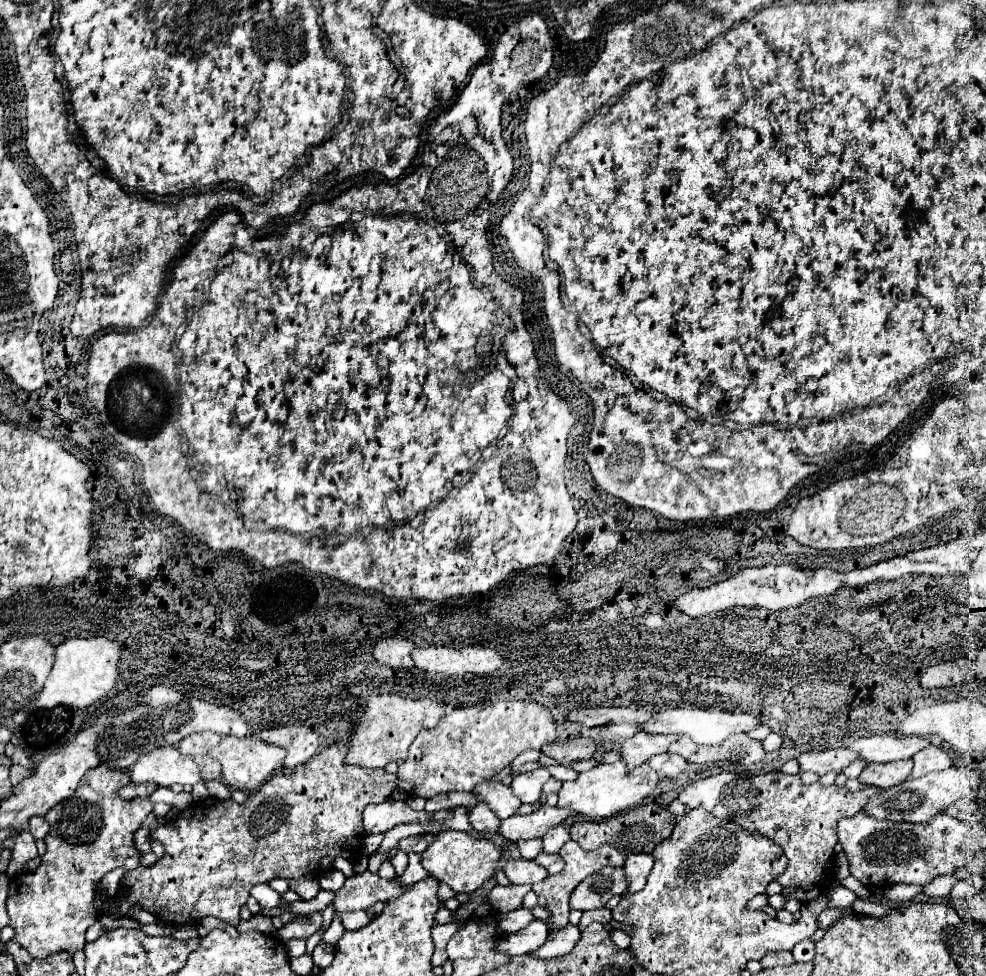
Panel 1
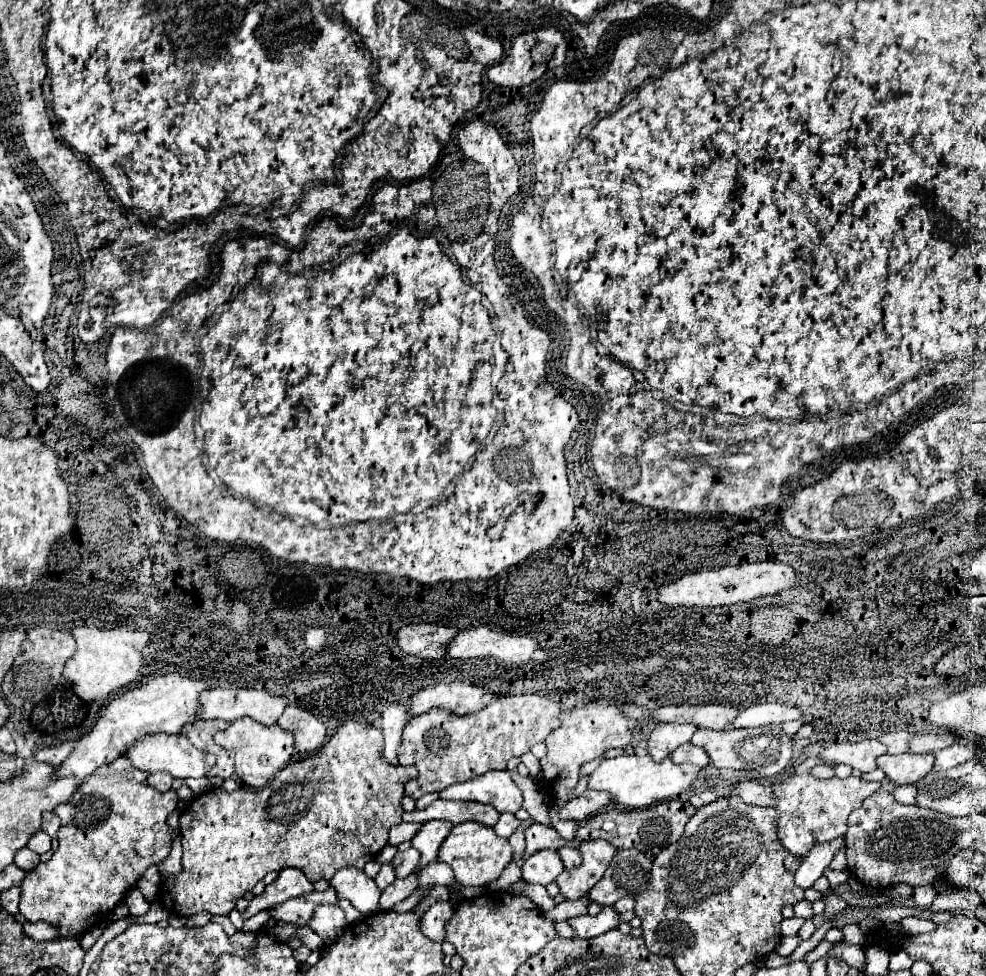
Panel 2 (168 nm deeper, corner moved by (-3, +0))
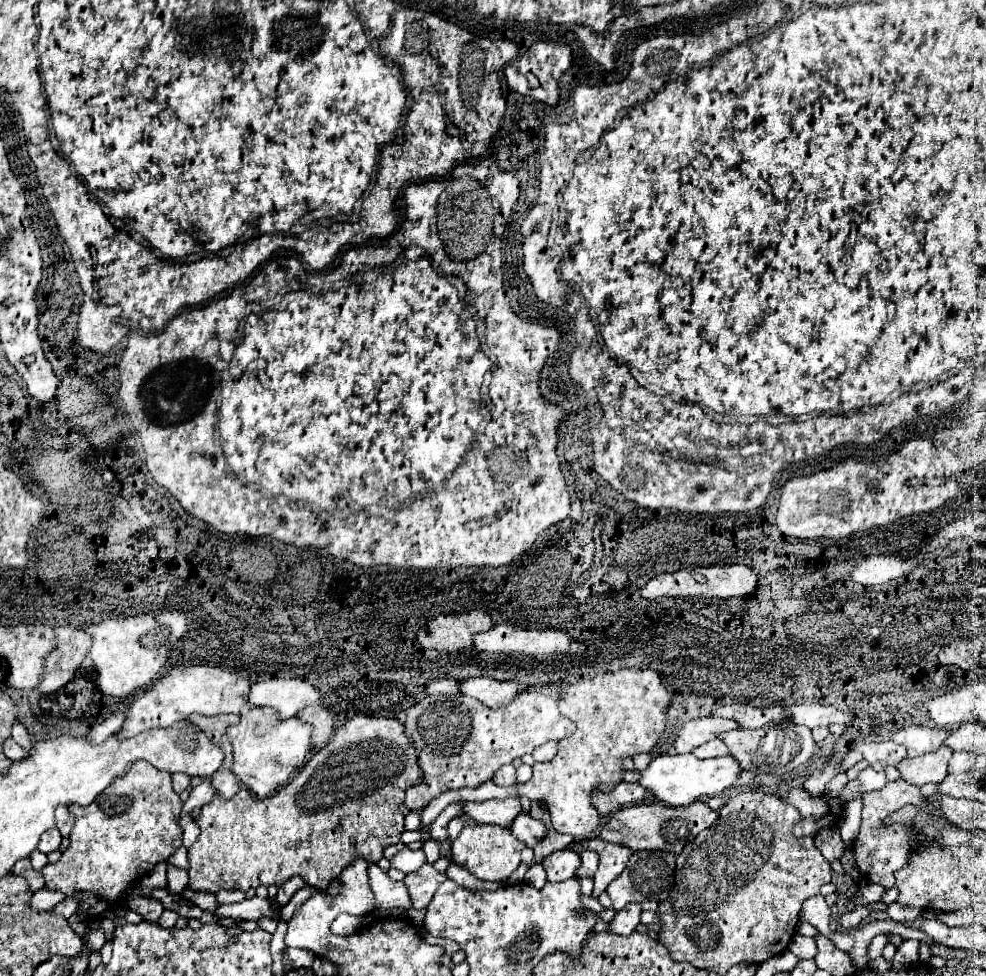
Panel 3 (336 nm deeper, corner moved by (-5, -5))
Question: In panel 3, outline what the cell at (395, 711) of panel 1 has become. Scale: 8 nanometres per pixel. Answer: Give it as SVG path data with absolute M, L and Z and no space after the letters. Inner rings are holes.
M475 677L463 681L463 693L479 699L491 709L503 707L521 691L517 681L497 681L493 677Z

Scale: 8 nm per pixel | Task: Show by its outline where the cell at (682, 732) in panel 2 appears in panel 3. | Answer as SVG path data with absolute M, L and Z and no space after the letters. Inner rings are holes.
M713 715L693 719L681 727L679 737L673 743L675 753L691 753L695 747L703 745L705 741L711 741L715 735L737 729L737 727L739 725L735 721L729 721L723 717L713 717Z

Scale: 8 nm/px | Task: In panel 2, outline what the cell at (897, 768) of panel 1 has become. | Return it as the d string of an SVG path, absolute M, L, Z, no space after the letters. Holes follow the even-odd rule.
M899 754L879 756L877 768L895 784L915 784L933 768L933 754Z

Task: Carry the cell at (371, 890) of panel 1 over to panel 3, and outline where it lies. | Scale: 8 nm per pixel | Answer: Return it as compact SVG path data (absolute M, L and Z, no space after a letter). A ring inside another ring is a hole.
M253 897L253 899L245 899L245 901L239 901L239 903L229 903L229 905L219 905L215 915L219 919L235 919L235 921L259 921L261 917L271 917L271 919L277 919L281 909L277 905L271 905L267 899L259 899L259 897Z

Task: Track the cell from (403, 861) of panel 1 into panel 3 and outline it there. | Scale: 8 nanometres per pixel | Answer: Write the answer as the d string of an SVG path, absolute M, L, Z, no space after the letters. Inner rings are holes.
M403 847L397 855L391 857L391 867L403 871L403 873L413 873L425 863L425 853L421 849L411 851L409 847Z

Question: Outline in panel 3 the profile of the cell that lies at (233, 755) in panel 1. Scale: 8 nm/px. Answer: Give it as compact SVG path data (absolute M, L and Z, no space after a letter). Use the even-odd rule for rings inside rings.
M249 707L241 713L239 723L227 729L227 735L233 745L233 765L231 771L237 779L253 791L257 799L265 799L277 793L287 781L299 773L305 765L307 751L311 747L313 727L297 717L281 719L275 709L269 707Z

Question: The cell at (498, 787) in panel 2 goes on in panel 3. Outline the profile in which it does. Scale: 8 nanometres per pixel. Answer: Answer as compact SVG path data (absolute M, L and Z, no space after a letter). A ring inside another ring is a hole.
M623 667L569 683L561 693L561 713L575 719L577 731L559 741L557 755L547 763L535 763L533 777L523 785L499 787L493 781L487 781L477 789L447 791L433 799L421 813L421 843L431 839L429 825L449 803L461 799L481 803L487 799L505 799L509 795L525 795L531 801L543 801L551 813L555 831L569 833L575 839L585 839L603 825L597 809L591 805L593 789L613 791L613 787L617 787L625 775L623 759L649 753L657 745L667 725L665 713L671 705L671 699L673 691L665 685L665 677L651 667Z

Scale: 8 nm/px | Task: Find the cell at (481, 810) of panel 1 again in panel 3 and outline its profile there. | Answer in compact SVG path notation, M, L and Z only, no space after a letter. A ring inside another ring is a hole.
M521 813L511 825L511 831L517 835L517 839L521 837L521 841L527 843L527 847L535 847L541 839L547 837L547 827L541 821L533 819L529 813Z

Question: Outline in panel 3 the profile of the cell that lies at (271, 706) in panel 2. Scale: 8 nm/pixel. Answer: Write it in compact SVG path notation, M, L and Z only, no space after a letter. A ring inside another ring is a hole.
M299 677L257 681L249 693L249 705L273 707L285 719L313 703L321 705L321 689Z

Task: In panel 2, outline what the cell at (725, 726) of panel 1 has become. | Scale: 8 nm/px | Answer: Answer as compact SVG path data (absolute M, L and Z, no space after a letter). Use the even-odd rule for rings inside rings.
M767 702L767 704L753 704L749 708L741 708L735 720L729 724L729 728L765 728L799 718L801 718L799 708Z

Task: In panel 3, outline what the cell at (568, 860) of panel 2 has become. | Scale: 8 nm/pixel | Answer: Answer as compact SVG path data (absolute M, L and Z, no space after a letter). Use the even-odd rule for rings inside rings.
M581 851L581 867L577 869L577 877L593 877L597 871L599 857L593 851Z

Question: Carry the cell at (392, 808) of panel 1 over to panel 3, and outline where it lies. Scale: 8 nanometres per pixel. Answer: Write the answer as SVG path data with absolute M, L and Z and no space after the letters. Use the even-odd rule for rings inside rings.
M507 797L505 801L485 801L485 803L469 803L463 809L463 815L473 817L477 823L493 823L511 827L515 817L523 813L521 801L515 797Z

